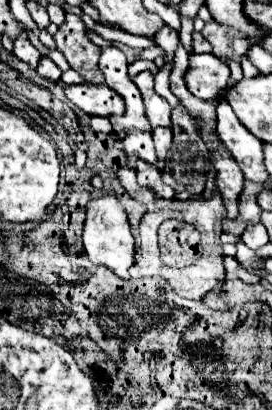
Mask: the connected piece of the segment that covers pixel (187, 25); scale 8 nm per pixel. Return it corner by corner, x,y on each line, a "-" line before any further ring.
181,16
181,32
179,32
179,38
181,38
181,44
183,48
189,52
189,56
193,56
193,40
191,40
191,34
193,34
193,18
187,18
187,16

